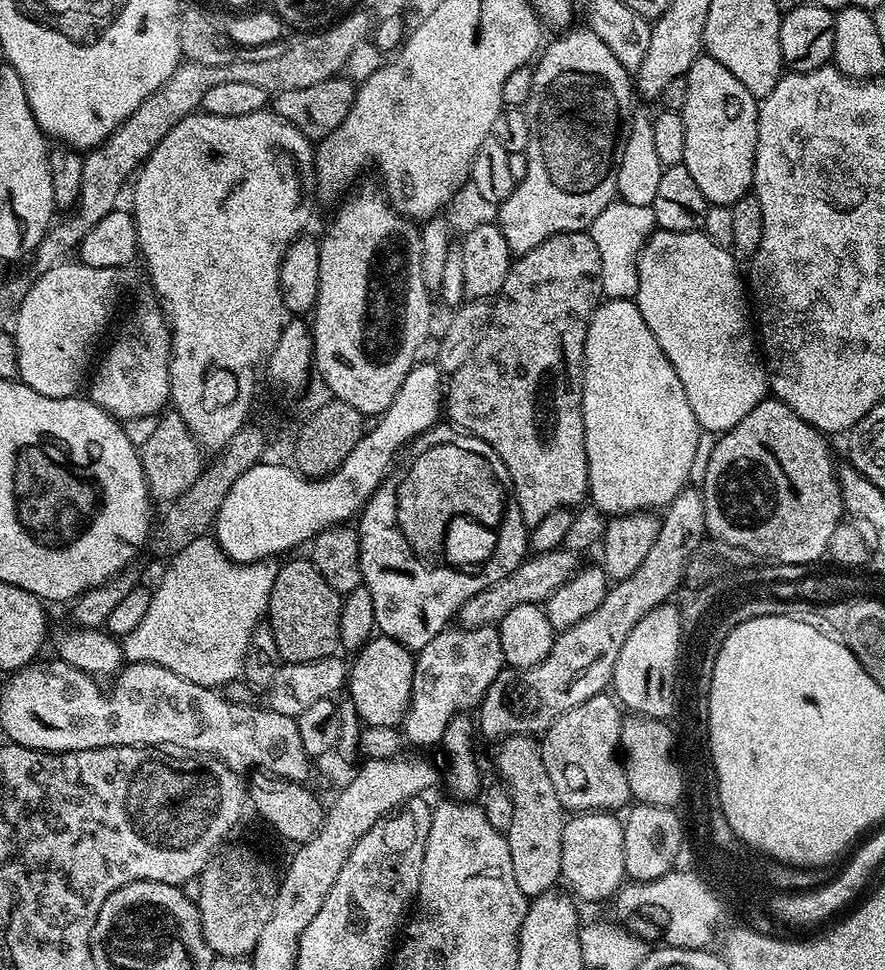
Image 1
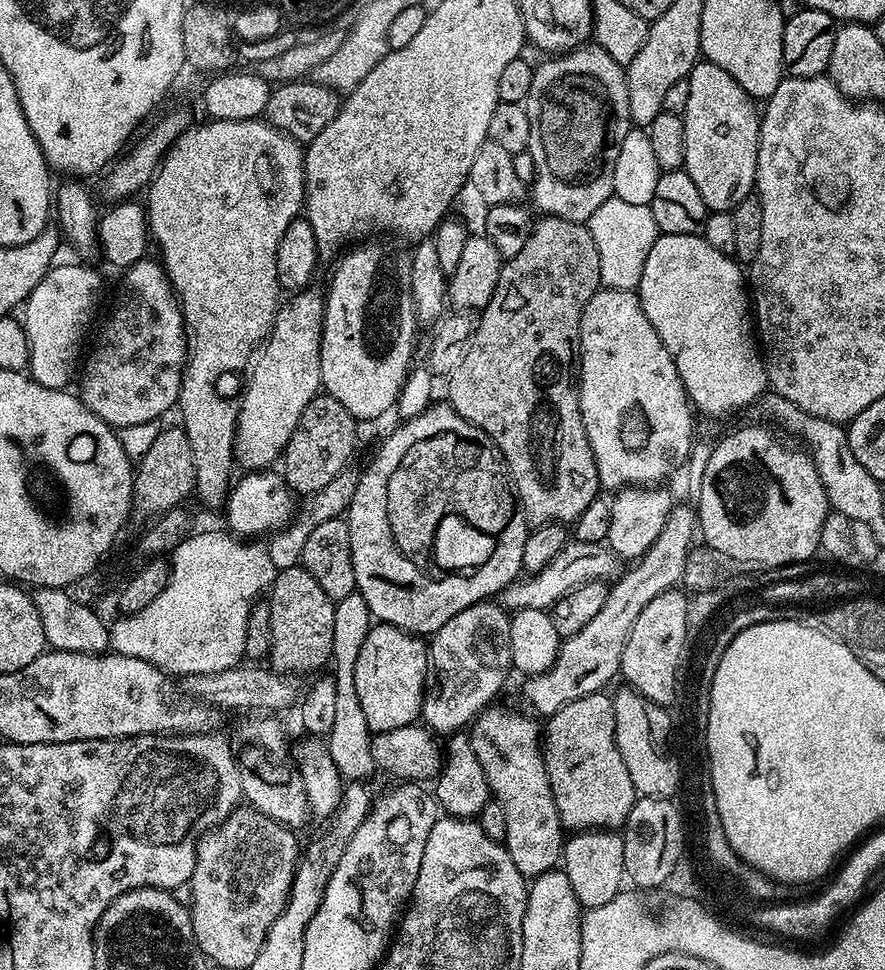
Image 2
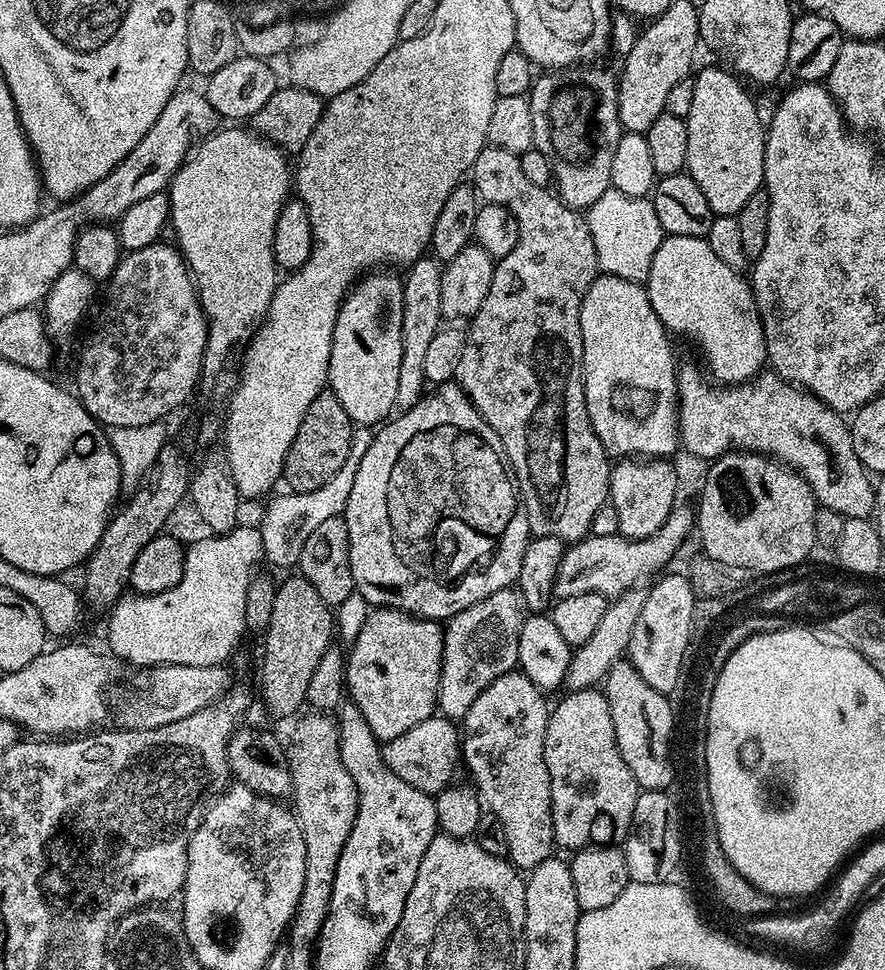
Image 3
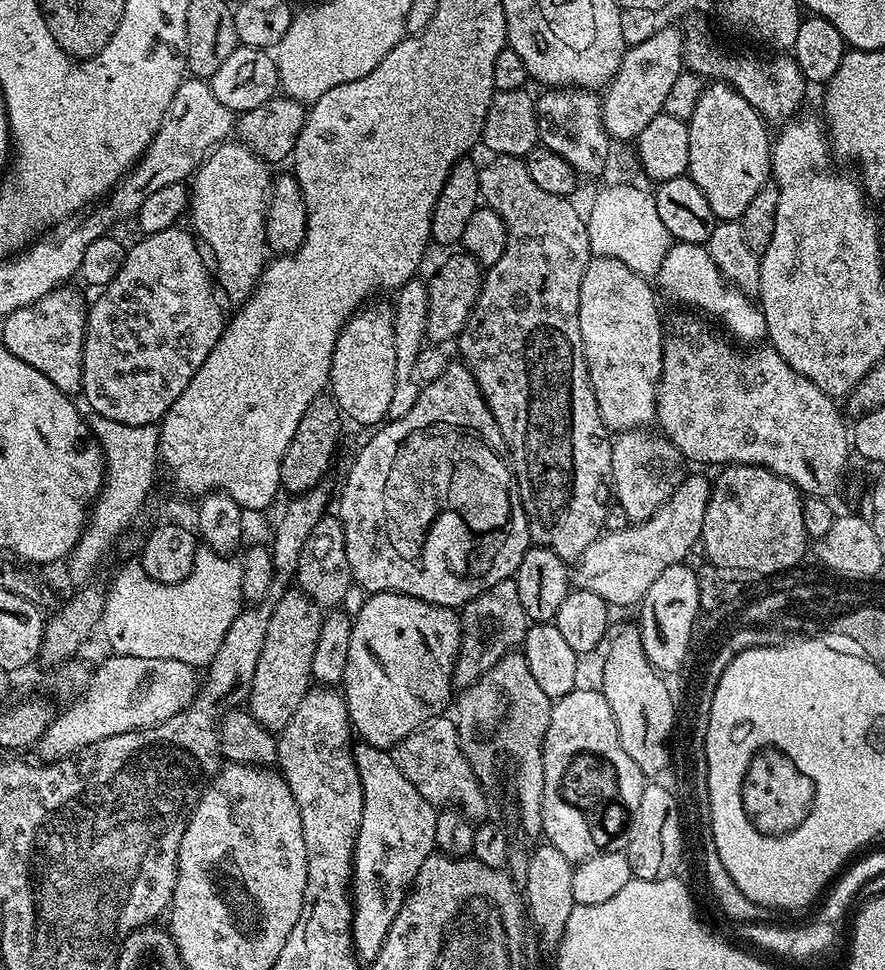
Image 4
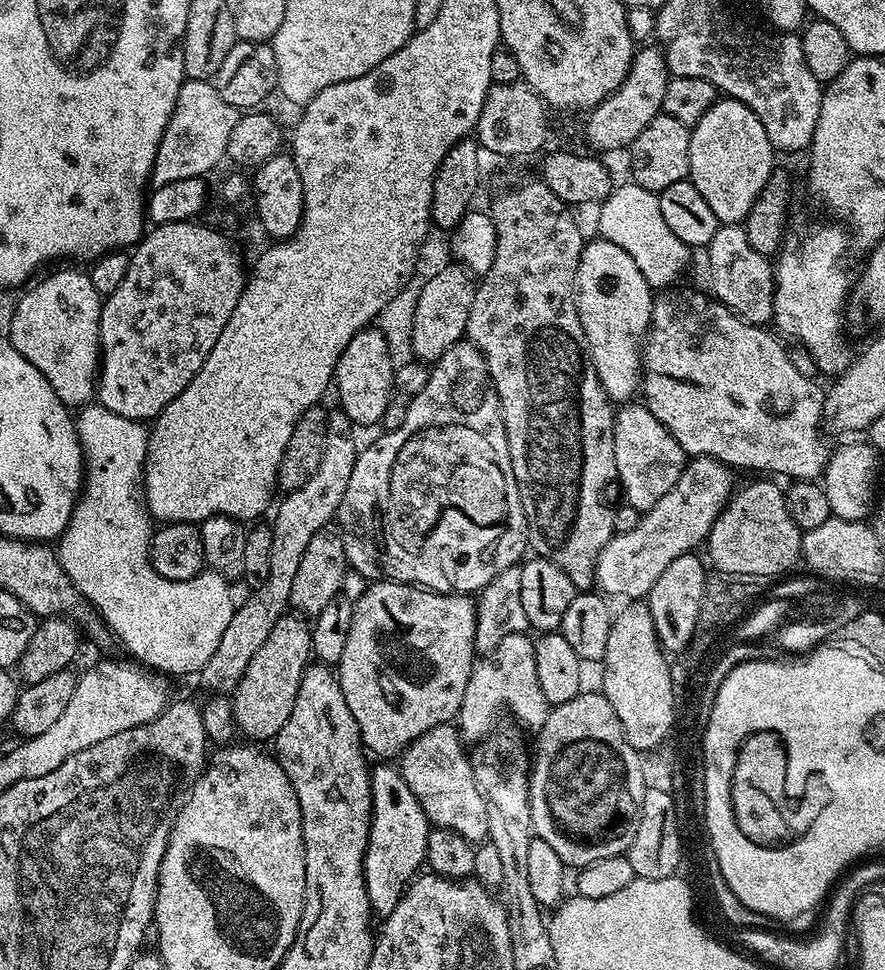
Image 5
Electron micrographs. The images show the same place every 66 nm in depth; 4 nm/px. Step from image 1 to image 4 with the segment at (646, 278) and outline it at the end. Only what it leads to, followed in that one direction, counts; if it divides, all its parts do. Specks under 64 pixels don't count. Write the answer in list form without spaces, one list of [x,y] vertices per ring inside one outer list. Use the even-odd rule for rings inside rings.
[[[673,243],[654,280],[658,288],[660,283],[659,291],[661,293],[664,291],[674,303],[685,304],[683,306],[685,309],[695,310],[711,318],[721,329],[725,328],[723,331],[733,341],[741,345],[759,345],[768,335],[766,318],[759,303],[752,299],[749,293],[741,292],[736,285],[725,280],[718,266],[714,266],[714,258],[710,258],[708,249],[703,244]]]

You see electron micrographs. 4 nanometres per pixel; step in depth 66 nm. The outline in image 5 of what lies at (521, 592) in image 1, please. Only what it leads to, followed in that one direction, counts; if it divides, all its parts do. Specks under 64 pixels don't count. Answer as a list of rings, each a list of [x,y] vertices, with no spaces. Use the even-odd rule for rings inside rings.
[[[709,456],[689,459],[678,482],[674,482],[674,486],[670,486],[670,490],[666,490],[666,494],[662,494],[662,498],[658,498],[658,502],[654,502],[654,506],[641,515],[638,526],[634,526],[634,530],[617,532],[610,542],[606,542],[602,554],[598,554],[595,587],[609,597],[625,596],[623,599],[628,602],[636,602],[647,597],[654,582],[658,582],[658,577],[662,575],[662,570],[666,570],[666,566],[670,566],[674,558],[696,550],[699,544],[701,547],[707,541],[714,522],[727,508],[728,501],[732,498],[734,491],[732,475],[733,469],[720,460]]]

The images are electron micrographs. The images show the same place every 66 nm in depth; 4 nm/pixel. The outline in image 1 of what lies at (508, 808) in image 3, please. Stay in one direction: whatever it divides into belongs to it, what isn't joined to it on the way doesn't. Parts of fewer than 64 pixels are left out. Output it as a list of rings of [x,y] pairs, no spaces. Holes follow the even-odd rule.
[[[506,736],[495,745],[496,772],[508,793],[514,798],[514,822],[510,822],[508,845],[510,862],[514,866],[514,882],[529,898],[553,891],[560,880],[562,866],[562,830],[566,809],[554,794],[554,782],[546,774],[542,762],[540,740],[536,736]]]

